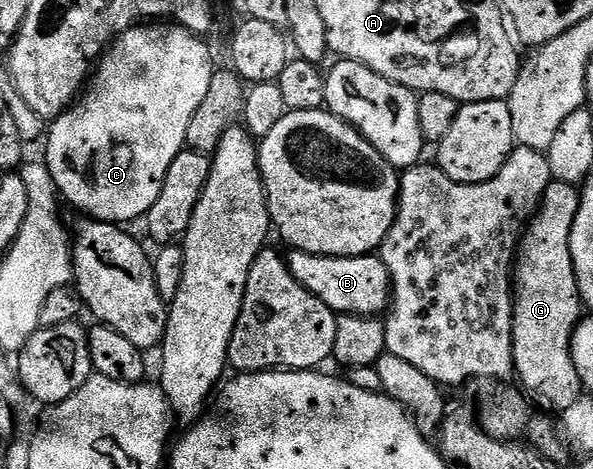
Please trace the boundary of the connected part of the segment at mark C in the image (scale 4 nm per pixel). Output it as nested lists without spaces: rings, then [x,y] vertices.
[[[137,25],[116,36],[108,50],[100,56],[98,66],[91,76],[90,86],[79,96],[75,105],[69,107],[67,111],[63,111],[51,124],[52,132],[48,135],[48,155],[52,158],[50,170],[52,179],[56,182],[57,192],[67,202],[69,199],[78,210],[85,211],[88,217],[101,223],[128,225],[131,219],[136,219],[139,215],[140,218],[147,216],[149,209],[156,204],[162,193],[164,178],[174,157],[178,157],[180,152],[185,150],[190,121],[194,117],[194,113],[198,113],[198,105],[202,105],[202,100],[206,97],[206,89],[210,89],[214,64],[212,64],[212,55],[208,52],[208,47],[204,42],[205,40],[201,36],[194,34],[193,31],[188,31],[183,25]]]

